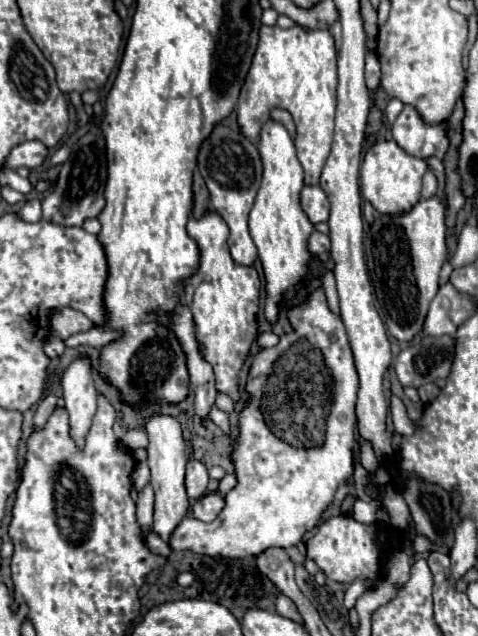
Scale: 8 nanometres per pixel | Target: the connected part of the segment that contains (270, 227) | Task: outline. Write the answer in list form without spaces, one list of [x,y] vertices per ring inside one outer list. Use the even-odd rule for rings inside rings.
[[[267,120],[261,128],[257,146],[263,162],[263,180],[255,204],[249,212],[249,232],[259,250],[259,260],[263,264],[267,280],[265,320],[273,324],[279,314],[279,302],[283,300],[287,288],[291,284],[297,284],[307,272],[307,238],[313,232],[313,224],[299,204],[299,192],[303,188],[303,168],[297,160],[295,144],[287,128],[277,120]]]

